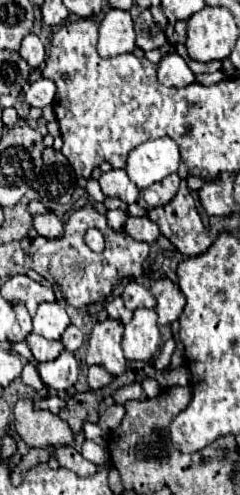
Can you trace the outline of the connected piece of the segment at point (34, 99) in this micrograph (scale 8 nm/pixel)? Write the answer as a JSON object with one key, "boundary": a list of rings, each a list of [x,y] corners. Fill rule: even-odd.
{"boundary":[[[39,79],[39,81],[31,83],[25,93],[25,101],[31,107],[41,107],[41,109],[51,105],[53,97],[55,97],[55,85],[49,79]]]}

